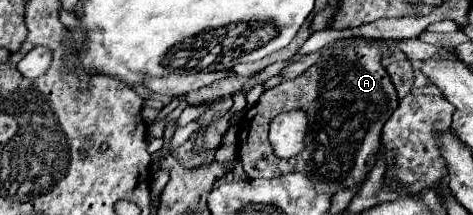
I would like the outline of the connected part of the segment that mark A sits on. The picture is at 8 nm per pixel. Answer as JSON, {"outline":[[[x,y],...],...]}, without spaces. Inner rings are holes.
{"outline":[[[348,43],[344,51],[324,47],[322,61],[326,61],[326,65],[312,65],[294,81],[284,81],[264,91],[260,101],[244,113],[244,129],[238,129],[238,157],[250,179],[270,179],[300,171],[312,181],[316,193],[334,195],[340,189],[362,187],[376,163],[382,127],[398,107],[398,97],[386,69],[380,63],[382,53],[378,45],[358,43],[358,51],[354,49],[356,43]],[[294,109],[308,115],[308,129],[304,137],[306,149],[292,159],[278,159],[268,143],[270,121],[276,115]]]}

